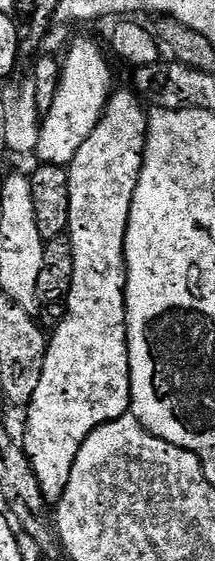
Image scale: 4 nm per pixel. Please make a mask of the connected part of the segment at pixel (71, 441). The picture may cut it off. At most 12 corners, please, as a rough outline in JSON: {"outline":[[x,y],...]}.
{"outline":[[109,95],[67,165],[68,313],[22,447],[62,498],[132,406],[124,239],[148,112]]}

